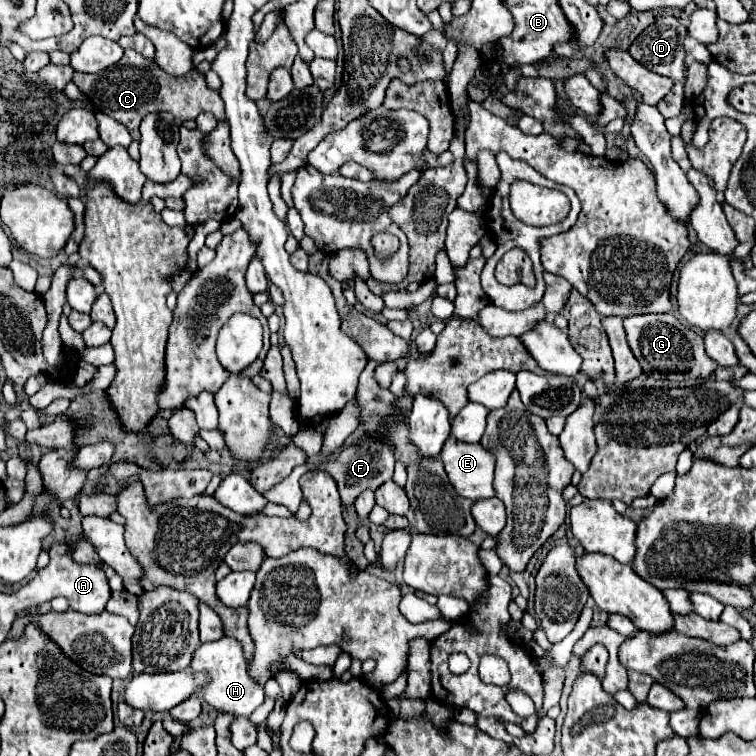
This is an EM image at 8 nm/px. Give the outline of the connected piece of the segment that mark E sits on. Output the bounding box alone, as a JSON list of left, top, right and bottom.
[439,437,493,501]

